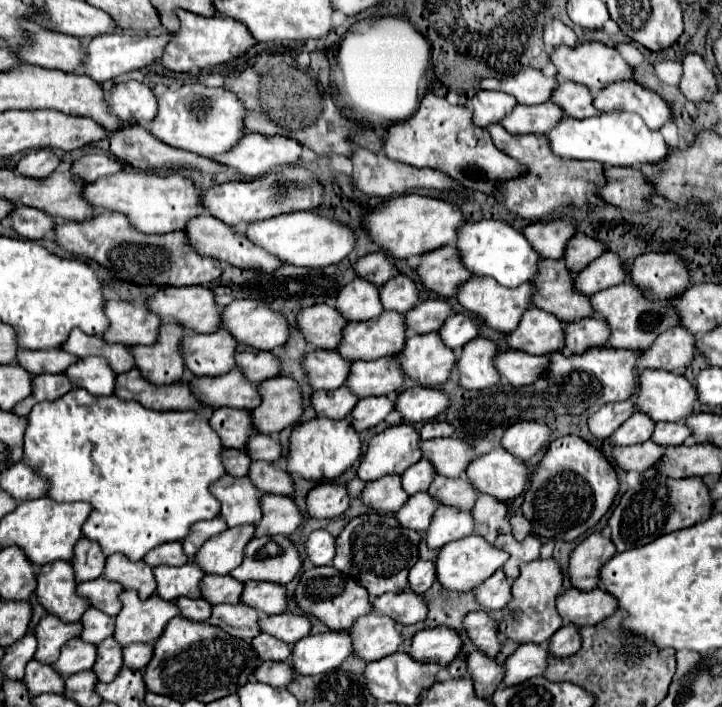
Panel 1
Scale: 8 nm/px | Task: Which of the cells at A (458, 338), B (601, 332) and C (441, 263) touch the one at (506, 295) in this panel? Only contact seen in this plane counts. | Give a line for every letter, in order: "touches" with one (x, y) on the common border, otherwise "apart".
A: touches (473, 317)
B: apart
C: touches (460, 284)

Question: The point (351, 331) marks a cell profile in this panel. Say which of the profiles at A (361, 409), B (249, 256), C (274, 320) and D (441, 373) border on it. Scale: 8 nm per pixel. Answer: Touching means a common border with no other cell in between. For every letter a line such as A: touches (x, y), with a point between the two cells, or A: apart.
A: apart
B: apart
C: apart
D: touches (402, 347)

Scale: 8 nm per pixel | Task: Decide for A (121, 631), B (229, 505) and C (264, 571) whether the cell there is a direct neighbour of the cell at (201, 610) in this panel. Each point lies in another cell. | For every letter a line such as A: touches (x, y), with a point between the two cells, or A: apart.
A: touches (177, 606)
B: apart
C: apart

